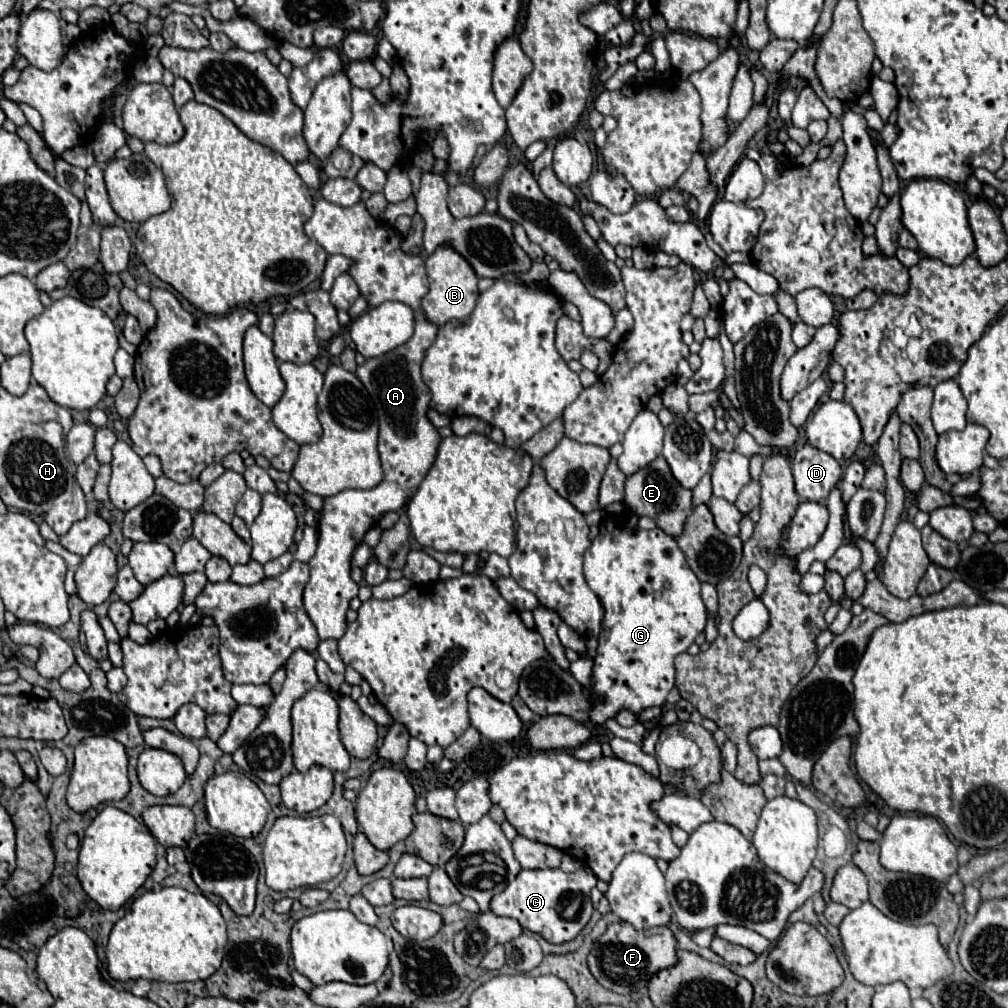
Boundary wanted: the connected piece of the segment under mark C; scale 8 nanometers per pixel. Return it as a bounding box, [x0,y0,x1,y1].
[491,867,597,943]

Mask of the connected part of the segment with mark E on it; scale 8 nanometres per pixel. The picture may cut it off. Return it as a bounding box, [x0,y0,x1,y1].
[625,457,693,537]

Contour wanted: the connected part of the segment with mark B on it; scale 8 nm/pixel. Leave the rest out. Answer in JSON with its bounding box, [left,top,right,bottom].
[421,243,479,327]

